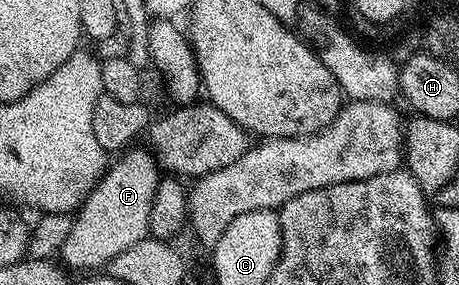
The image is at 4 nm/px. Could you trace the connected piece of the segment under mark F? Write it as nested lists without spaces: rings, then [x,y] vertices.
[[[130,147],[116,159],[119,161],[106,167],[101,179],[89,191],[85,203],[76,213],[71,234],[67,234],[67,242],[63,242],[59,253],[60,263],[66,269],[104,269],[115,257],[123,254],[123,250],[130,249],[135,242],[150,235],[151,202],[155,202],[155,190],[163,176],[152,151],[137,147]]]

